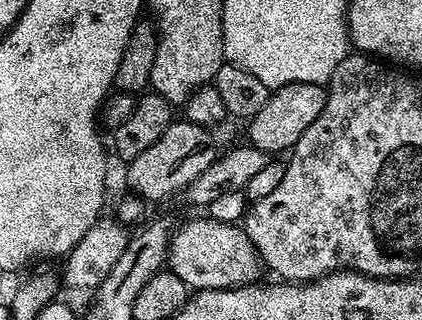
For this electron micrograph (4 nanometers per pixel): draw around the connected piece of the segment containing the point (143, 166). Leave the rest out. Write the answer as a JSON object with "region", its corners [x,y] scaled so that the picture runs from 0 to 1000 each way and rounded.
{"region":[[[415,372],[403,394],[322,497],[313,497],[296,519],[299,566],[310,606],[325,606],[346,634],[360,628],[393,628],[400,616],[419,619],[441,591],[455,559],[483,547],[493,522],[521,488],[521,466],[507,456],[507,428],[495,400],[467,391],[438,372]]]}

